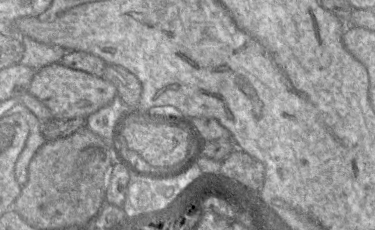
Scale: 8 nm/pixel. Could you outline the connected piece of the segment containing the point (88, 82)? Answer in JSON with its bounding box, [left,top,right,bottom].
[27,63,117,119]

